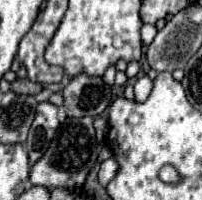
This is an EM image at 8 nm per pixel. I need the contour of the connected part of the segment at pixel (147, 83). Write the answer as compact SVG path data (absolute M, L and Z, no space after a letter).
M147 76L139 77L135 83L135 99L145 101L151 93L153 82Z

